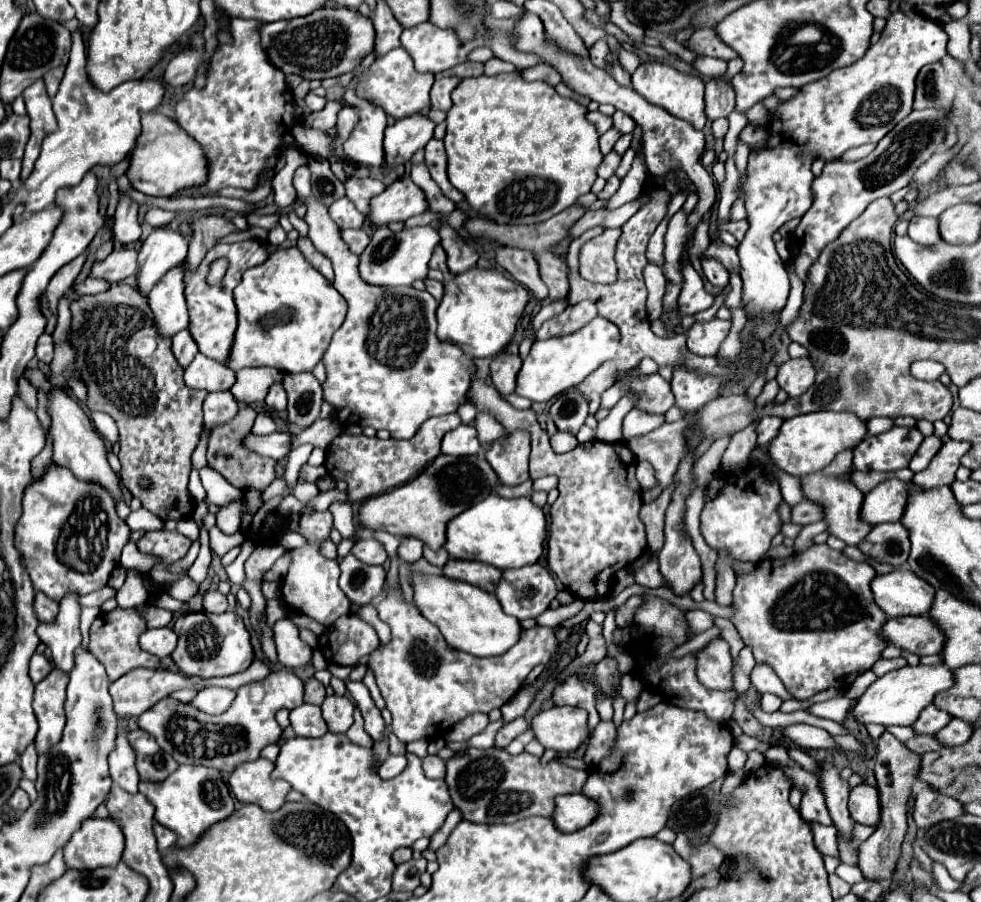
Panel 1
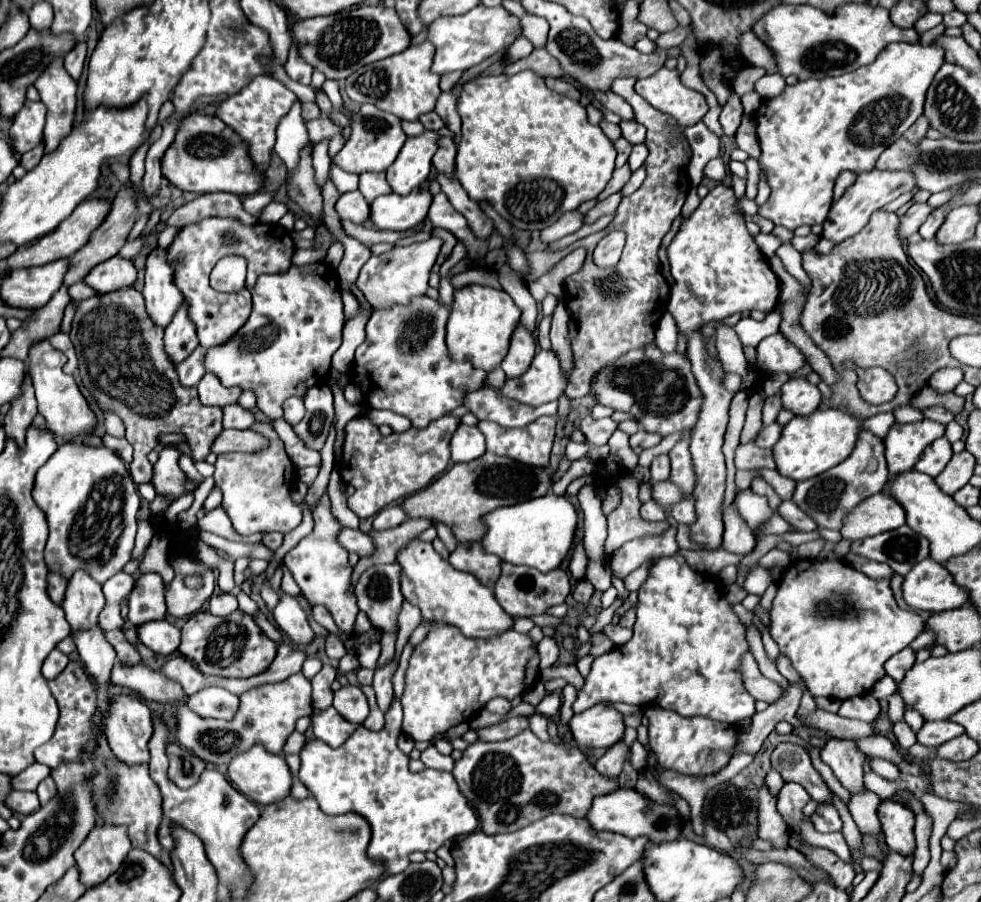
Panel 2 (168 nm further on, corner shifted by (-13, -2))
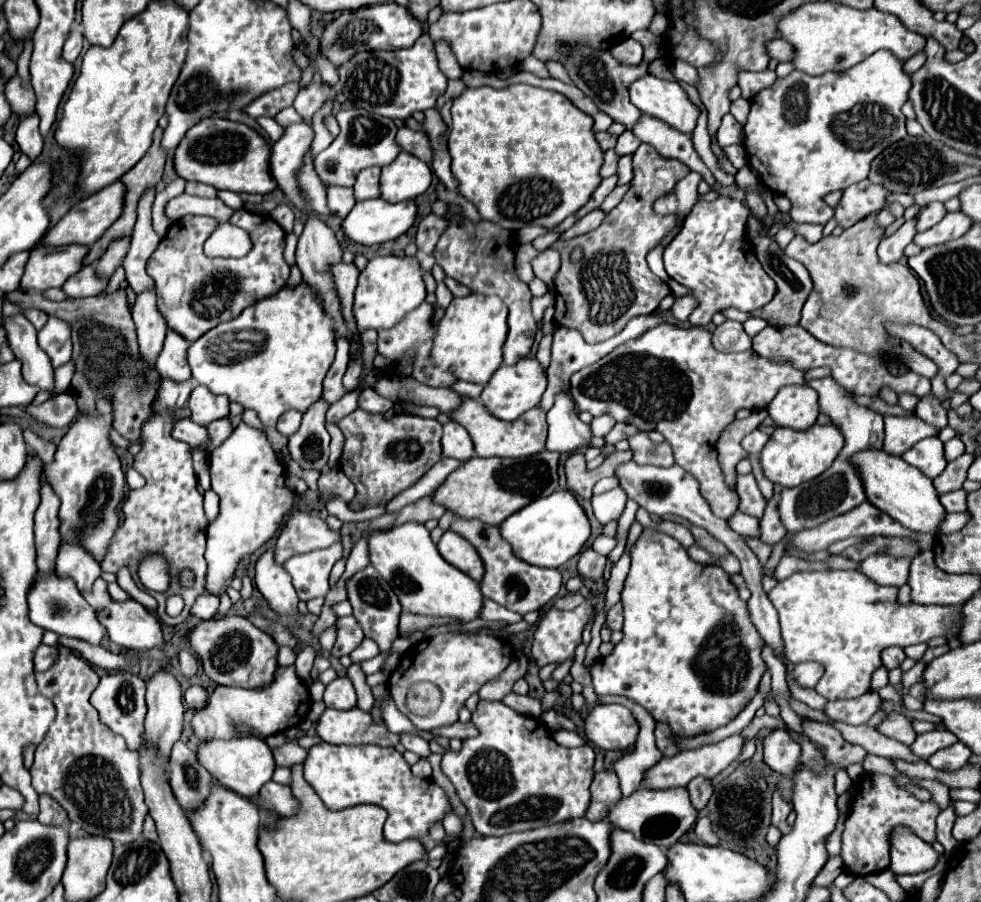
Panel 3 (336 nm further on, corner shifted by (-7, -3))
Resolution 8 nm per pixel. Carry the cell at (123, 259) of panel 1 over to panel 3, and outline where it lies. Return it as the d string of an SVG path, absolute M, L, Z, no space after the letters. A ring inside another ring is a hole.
M84 266L78 274L70 276L62 290L66 296L70 298L86 298L86 296L96 296L106 288L106 280L104 278L96 278L94 268L92 266Z

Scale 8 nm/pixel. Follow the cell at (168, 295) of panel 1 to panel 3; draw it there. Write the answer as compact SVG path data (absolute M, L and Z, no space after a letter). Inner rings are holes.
M168 330L164 350L160 352L160 356L156 360L156 370L158 370L160 378L170 378L174 382L184 382L184 380L192 378L192 374L188 370L188 362L186 362L188 346L190 346L188 340L184 340L180 334Z

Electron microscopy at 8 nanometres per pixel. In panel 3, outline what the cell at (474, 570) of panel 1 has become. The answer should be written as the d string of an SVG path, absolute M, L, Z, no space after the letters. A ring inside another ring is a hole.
M450 530L444 532L444 536L438 542L438 552L442 554L442 558L448 564L462 570L472 580L478 582L482 578L484 564L482 564L478 552L474 550L474 546L470 542L466 542L462 536L458 536L458 534L450 532Z

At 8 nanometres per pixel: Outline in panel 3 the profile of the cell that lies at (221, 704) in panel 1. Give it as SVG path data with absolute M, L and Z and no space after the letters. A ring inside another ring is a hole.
M194 684L194 686L190 686L190 688L184 692L184 700L186 700L192 708L200 710L200 708L204 708L204 706L206 706L208 694L206 694L206 690L204 690L202 686Z

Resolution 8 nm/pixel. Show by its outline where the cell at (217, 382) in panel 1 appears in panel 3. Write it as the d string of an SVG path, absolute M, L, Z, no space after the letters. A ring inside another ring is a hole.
M196 386L188 398L190 408L190 420L208 426L214 420L228 416L228 398L226 396L214 396L208 388Z

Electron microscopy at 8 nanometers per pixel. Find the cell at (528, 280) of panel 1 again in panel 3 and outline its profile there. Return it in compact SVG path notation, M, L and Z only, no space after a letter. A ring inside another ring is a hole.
M566 392L558 394L554 406L548 410L548 426L546 448L550 452L576 452L590 446L592 428L578 418L574 402Z

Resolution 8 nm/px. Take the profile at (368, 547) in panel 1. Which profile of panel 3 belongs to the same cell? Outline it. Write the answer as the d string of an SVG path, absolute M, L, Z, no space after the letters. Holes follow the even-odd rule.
M292 510L276 540L276 562L282 564L296 554L328 548L334 542L340 542L340 532L332 532L326 522L306 510Z

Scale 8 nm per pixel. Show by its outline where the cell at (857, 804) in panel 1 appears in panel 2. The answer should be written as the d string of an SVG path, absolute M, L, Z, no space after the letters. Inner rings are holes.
M882 801L878 807L878 819L890 851L904 855L914 853L914 813L908 807L896 801Z

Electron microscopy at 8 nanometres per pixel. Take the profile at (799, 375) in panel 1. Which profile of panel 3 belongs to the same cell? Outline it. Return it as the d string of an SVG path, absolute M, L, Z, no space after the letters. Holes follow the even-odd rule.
M784 386L768 404L768 414L774 426L792 430L808 430L820 414L818 394L808 386Z

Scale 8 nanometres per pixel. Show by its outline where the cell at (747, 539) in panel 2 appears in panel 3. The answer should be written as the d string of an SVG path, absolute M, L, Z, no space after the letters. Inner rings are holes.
M766 409L755 411L750 418L746 420L734 420L732 426L728 426L720 440L718 440L718 460L720 460L720 466L724 470L724 476L726 476L726 482L730 486L734 486L734 476L736 476L736 464L746 458L748 454L744 452L744 448L740 446L740 440L758 428L758 424L768 416Z

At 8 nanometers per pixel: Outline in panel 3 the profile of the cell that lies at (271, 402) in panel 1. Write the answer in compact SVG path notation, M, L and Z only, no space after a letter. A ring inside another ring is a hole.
M290 410L278 418L278 432L284 436L292 436L300 428L302 414L298 410Z

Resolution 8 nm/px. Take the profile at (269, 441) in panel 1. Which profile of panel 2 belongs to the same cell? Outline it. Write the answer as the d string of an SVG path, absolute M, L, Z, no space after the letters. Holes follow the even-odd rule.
M224 429L218 439L214 441L214 453L230 453L230 451L240 451L240 453L254 453L266 449L268 439L252 429L248 431L234 431L234 429Z

